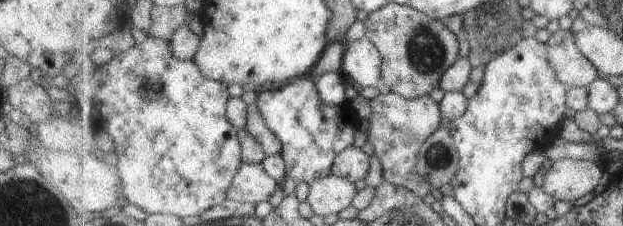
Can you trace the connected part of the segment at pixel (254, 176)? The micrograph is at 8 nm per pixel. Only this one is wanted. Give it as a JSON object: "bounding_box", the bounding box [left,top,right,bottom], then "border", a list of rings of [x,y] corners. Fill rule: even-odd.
{"bounding_box":[227,162,281,205],"border":[[[244,162],[228,189],[227,199],[245,205],[258,205],[265,201],[270,202],[273,194],[280,188],[281,184],[272,178],[261,164]]]}

